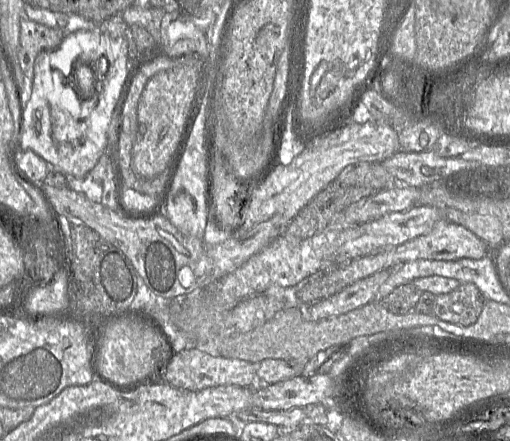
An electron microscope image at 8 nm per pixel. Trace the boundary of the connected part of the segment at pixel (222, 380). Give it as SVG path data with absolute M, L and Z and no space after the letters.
M188 348L176 352L164 370L162 381L174 387L192 391L219 385L249 387L254 391L254 389L270 385L263 384L258 378L255 364L236 358L214 356L197 348Z

